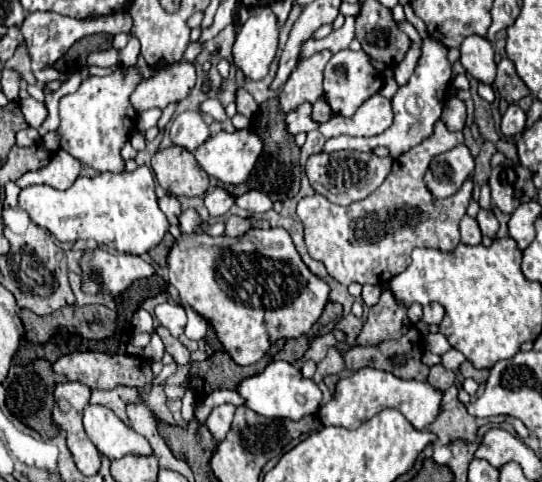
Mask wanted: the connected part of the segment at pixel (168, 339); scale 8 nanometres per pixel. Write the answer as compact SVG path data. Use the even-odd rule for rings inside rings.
M157 327L155 331L157 331L159 337L163 339L163 343L165 343L165 351L171 353L171 357L175 359L177 365L183 365L183 363L189 361L189 351L187 351L187 347L185 347L179 339L175 339L165 327Z

